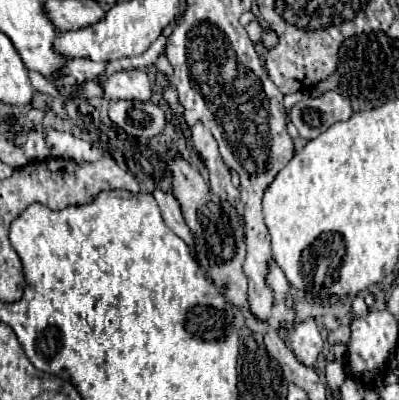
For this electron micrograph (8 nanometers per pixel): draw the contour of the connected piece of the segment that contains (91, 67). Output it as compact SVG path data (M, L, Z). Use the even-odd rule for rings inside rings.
M73 58L65 68L63 68L63 80L51 80L55 86L61 84L77 84L77 82L87 82L105 72L107 62L87 62L87 58Z

